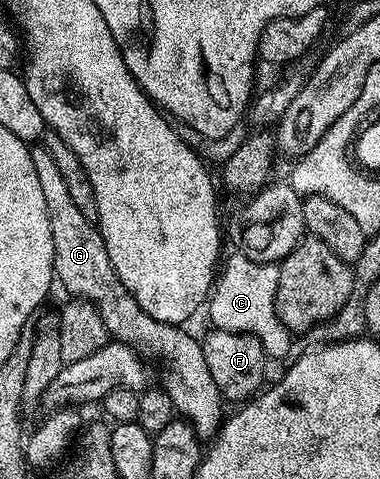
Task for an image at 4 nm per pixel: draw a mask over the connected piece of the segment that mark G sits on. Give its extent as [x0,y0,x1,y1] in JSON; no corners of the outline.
[29,143,223,438]

